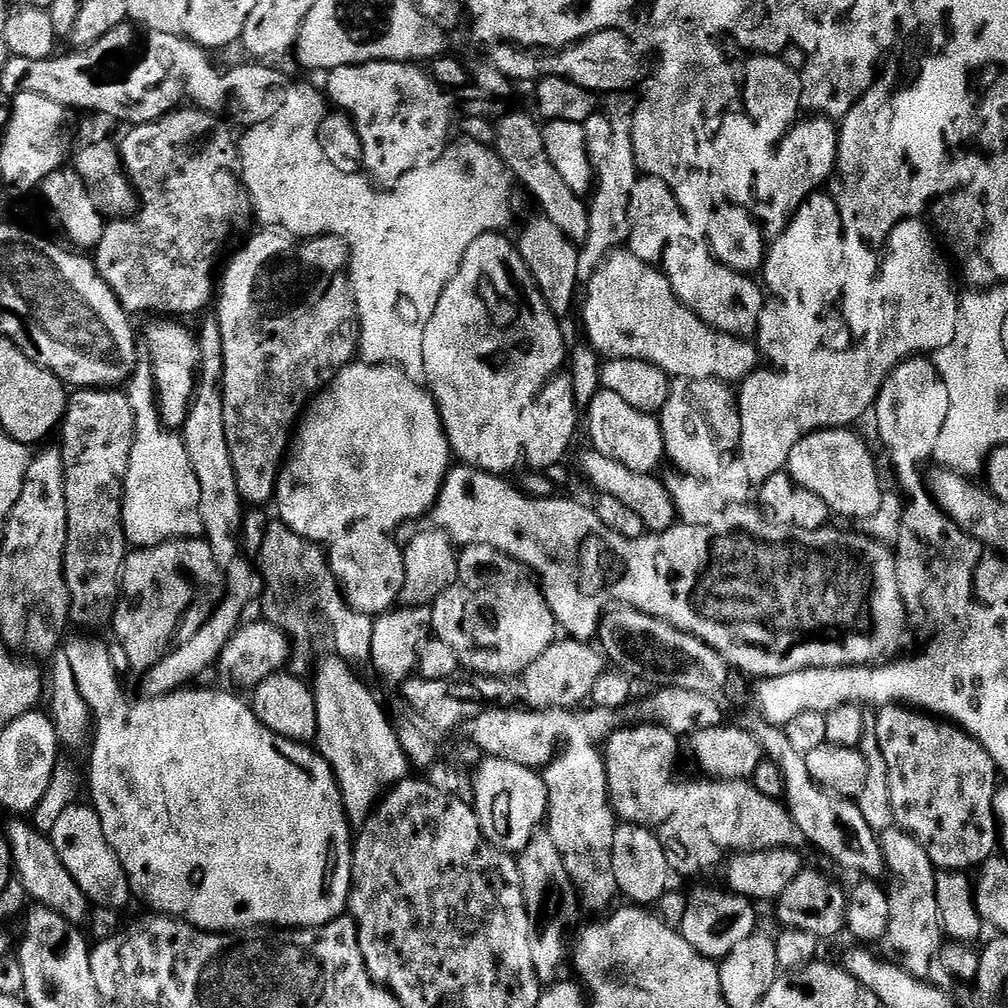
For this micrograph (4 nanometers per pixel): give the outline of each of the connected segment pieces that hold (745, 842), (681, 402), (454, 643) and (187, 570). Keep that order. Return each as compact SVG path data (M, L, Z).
M641 723L640 728L621 727L608 737L602 748L604 768L608 771L608 797L612 799L612 811L625 825L639 826L649 830L659 829L659 824L675 816L696 816L695 823L715 842L721 850L732 854L765 852L768 849L788 848L797 829L790 813L780 800L771 800L761 794L748 780L713 779L712 784L695 784L676 773L676 744L672 733L664 728Z
M680 376L673 379L668 390L668 400L660 409L658 419L664 435L665 457L676 463L677 473L711 481L714 478L712 472L720 468L720 460L726 463L737 455L742 434L737 393L722 380L688 379Z
M485 544L465 547L456 561L456 580L436 603L431 605L431 631L435 639L450 646L457 661L464 664L477 677L519 677L558 636L558 625L550 606L544 601L544 593L537 581L526 571L523 564L511 560L505 552Z
M177 538L153 548L129 551L124 561L122 577L122 603L117 607L111 627L116 628L120 648L128 664L137 674L153 668L164 656L169 656L178 646L190 642L198 630L215 612L218 597L222 592L222 573L214 558L212 548L200 538Z

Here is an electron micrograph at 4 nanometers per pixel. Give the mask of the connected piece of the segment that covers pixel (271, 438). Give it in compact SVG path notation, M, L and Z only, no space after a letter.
M260 230L257 236L249 235L248 241L244 244L244 249L233 258L228 264L228 269L224 272L224 281L219 281L218 284L218 303L215 305L216 316L220 326L220 337L222 338L222 350L224 351L224 374L222 377L222 395L224 397L224 421L226 422L226 442L228 443L228 449L230 450L230 458L232 459L232 465L234 466L234 478L238 482L238 490L240 491L240 499L245 505L256 504L252 506L264 506L267 500L271 501L276 494L276 482L280 479L280 470L285 463L286 457L290 452L290 445L294 439L294 429L297 427L298 421L303 417L310 401L321 390L328 387L328 383L336 376L338 372L341 372L344 368L347 368L349 364L353 363L354 357L358 352L358 345L360 343L360 321L356 315L356 302L352 294L352 287L349 284L349 253L346 244L340 238L336 236L319 236L316 239L309 239L306 246L303 243L298 242L297 238L287 234L283 230Z

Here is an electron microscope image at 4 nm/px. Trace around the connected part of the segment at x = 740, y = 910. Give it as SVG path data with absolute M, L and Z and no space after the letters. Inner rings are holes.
M700 888L687 897L686 907L679 917L678 931L684 940L700 955L713 962L723 961L746 938L757 931L756 912L745 897L735 894L723 896L716 888Z

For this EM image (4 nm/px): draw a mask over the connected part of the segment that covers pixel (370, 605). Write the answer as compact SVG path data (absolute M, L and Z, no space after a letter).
M374 530L368 531L367 536L360 533L331 541L330 563L339 591L342 594L344 591L344 604L349 609L373 618L393 611L404 585L404 548L396 542L393 537L375 536Z

